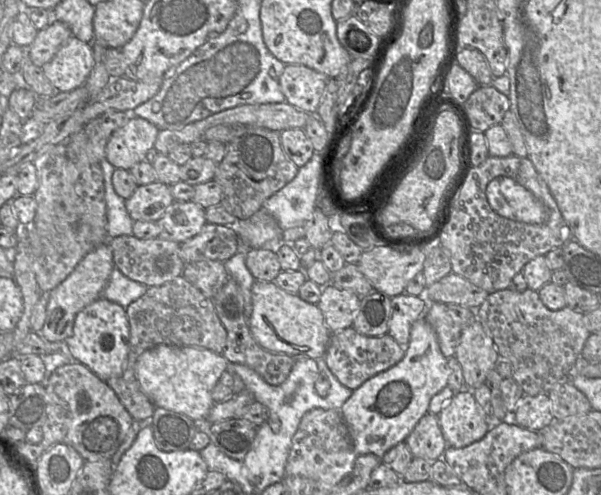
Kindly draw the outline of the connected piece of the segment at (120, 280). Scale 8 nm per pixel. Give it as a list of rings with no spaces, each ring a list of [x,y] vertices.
[[[114,266],[100,298],[118,303],[126,309],[130,303],[144,295],[147,289],[148,286],[127,278]]]

